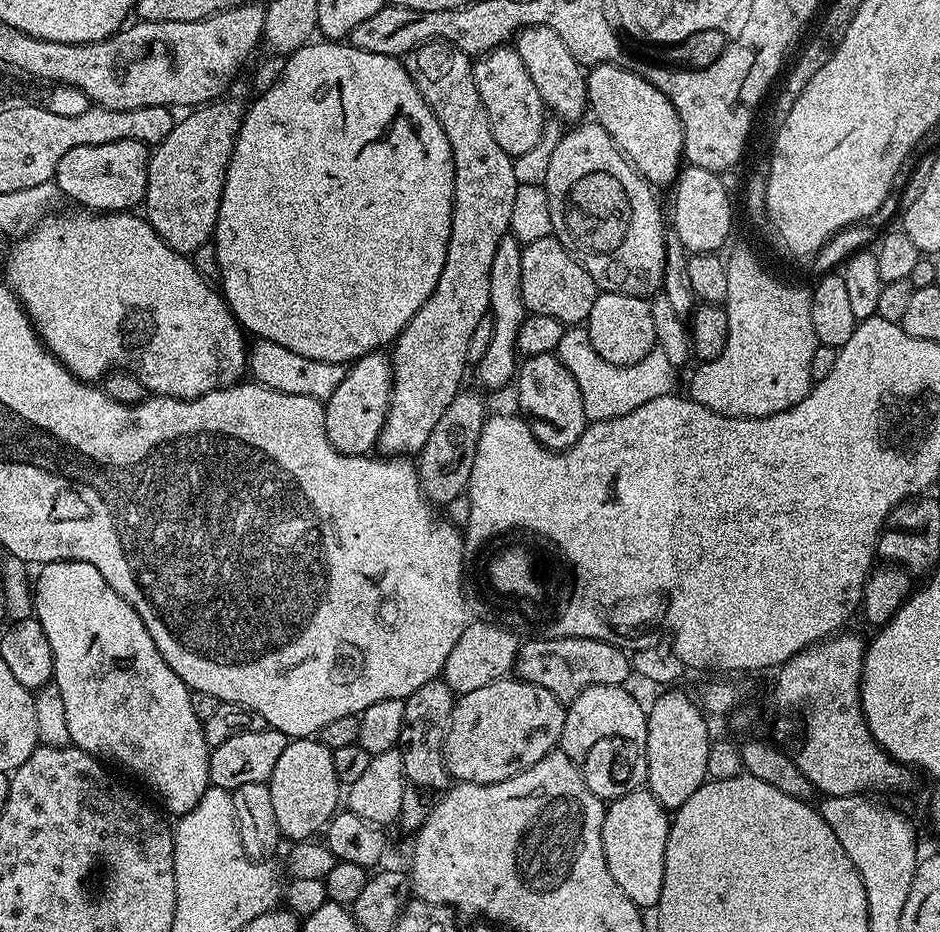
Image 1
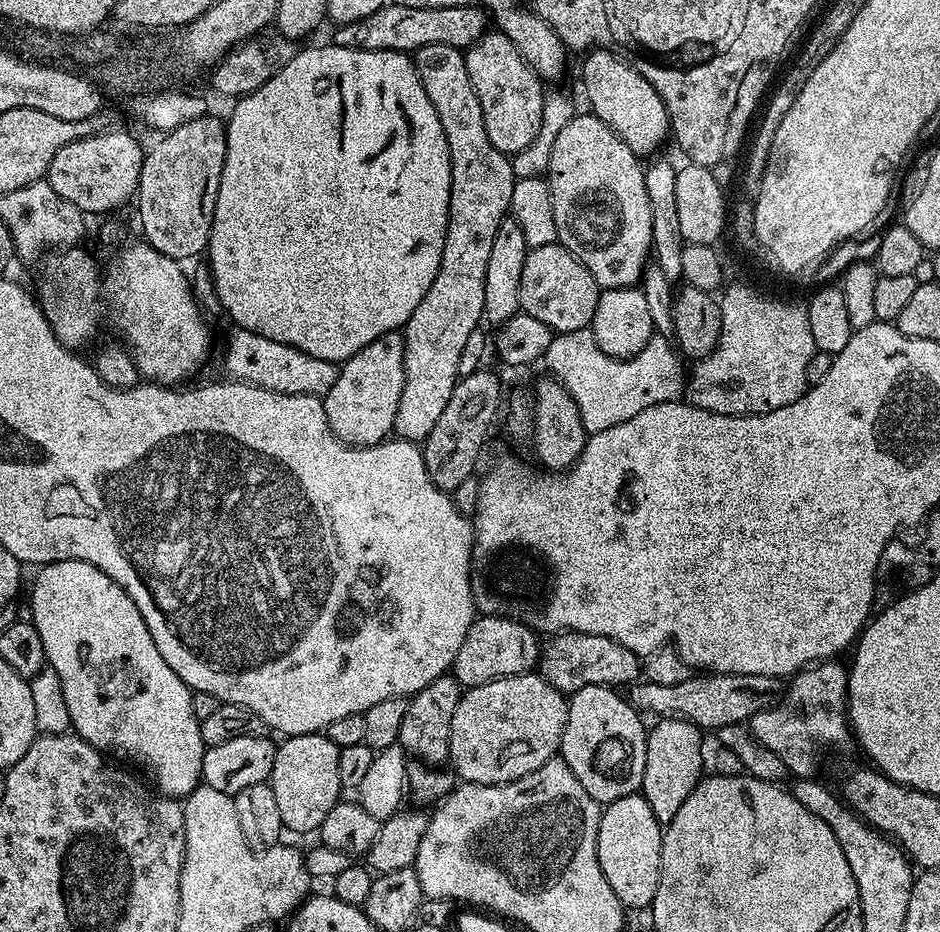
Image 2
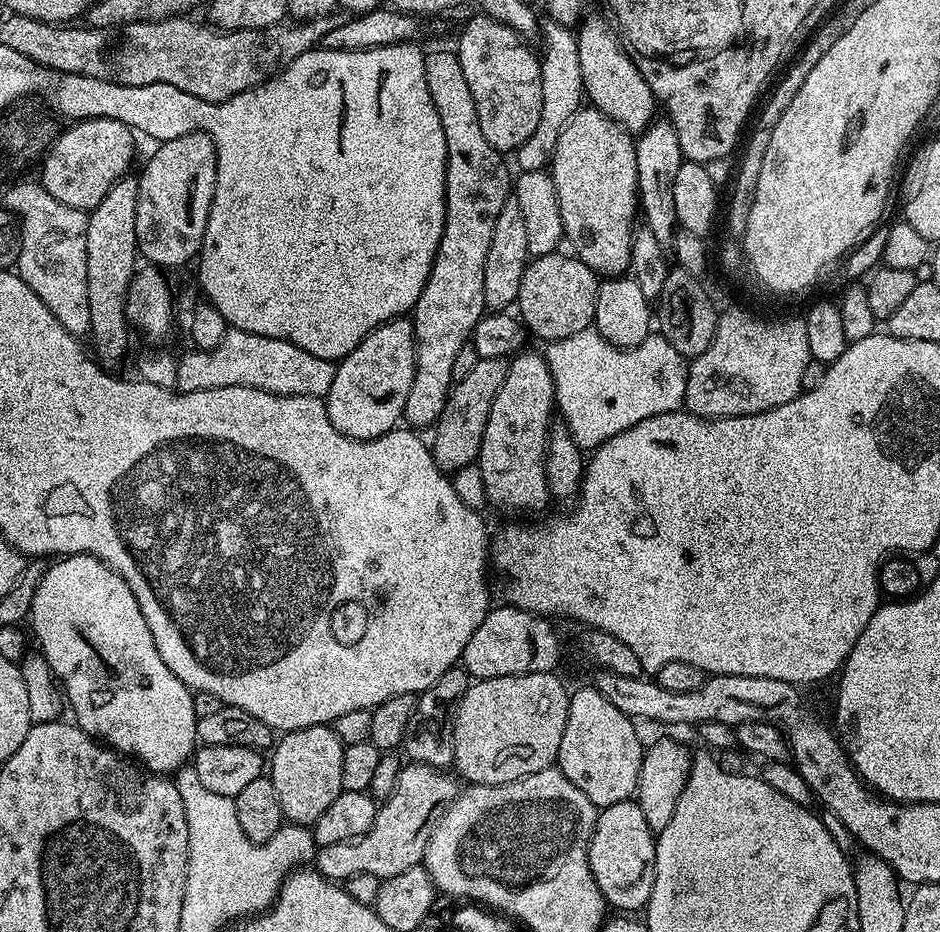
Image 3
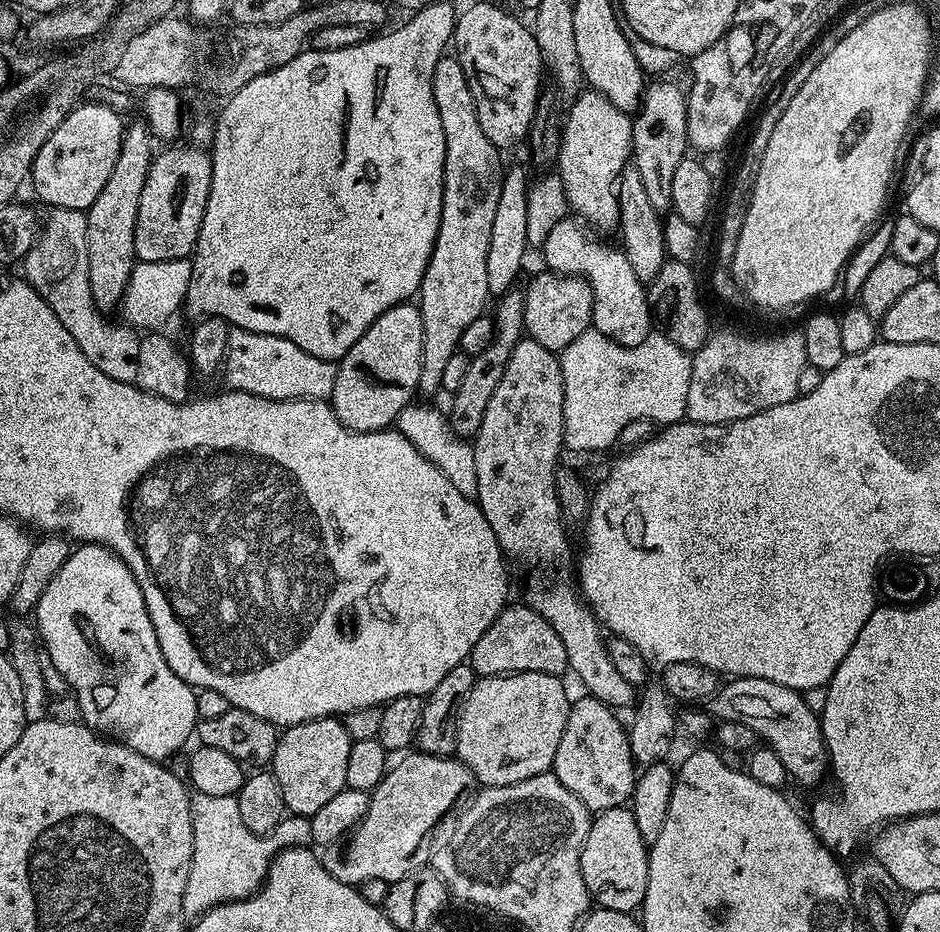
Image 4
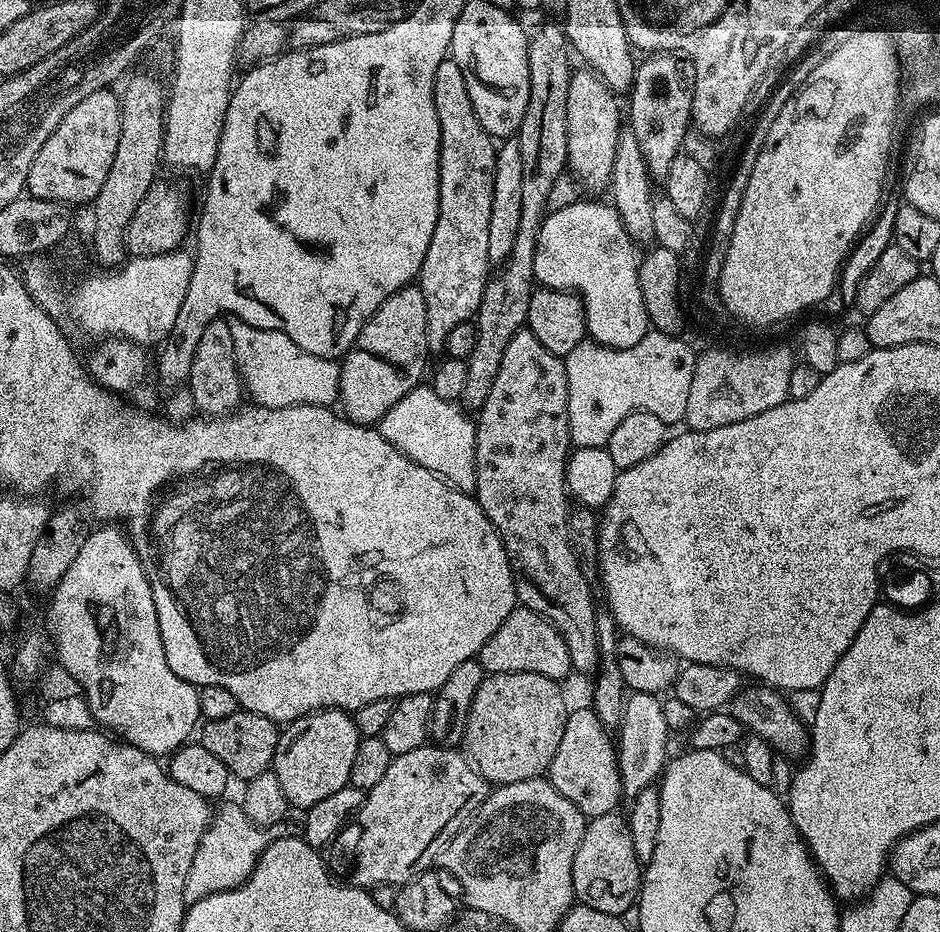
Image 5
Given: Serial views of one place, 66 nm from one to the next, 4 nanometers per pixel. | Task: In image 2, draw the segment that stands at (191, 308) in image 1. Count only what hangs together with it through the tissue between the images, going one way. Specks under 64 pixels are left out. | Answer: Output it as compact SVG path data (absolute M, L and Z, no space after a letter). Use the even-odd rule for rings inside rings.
M146 242L132 244L119 249L120 257L112 264L108 277L104 280L104 292L108 295L108 316L114 327L120 331L119 339L132 355L136 368L145 381L165 386L180 386L188 380L208 360L212 348L212 332L192 296L192 286L188 283L188 273L181 261L170 258ZM69 247L61 253L57 260L52 260L44 268L44 277L40 280L38 303L44 312L44 317L50 322L54 334L67 348L80 350L83 344L88 344L96 336L100 328L100 319L104 316L104 308L100 305L100 268L83 252L83 247Z

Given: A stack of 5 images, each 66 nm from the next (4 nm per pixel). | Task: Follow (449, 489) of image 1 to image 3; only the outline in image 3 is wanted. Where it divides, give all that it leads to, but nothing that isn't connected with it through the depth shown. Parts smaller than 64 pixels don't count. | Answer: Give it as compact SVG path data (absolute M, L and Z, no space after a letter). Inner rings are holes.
M504 358L494 360L477 359L474 370L466 374L466 378L453 383L446 406L434 425L430 447L434 462L445 474L455 474L462 471L468 465L477 463L480 447L482 446L482 434L486 434L486 418L490 418L490 406L494 406L496 392L502 386L506 378L506 370L509 361Z

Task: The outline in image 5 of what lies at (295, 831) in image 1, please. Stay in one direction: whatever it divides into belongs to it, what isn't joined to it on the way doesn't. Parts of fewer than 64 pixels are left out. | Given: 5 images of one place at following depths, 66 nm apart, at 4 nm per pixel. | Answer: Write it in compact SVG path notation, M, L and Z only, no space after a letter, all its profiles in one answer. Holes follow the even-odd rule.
M338 707L312 712L291 721L281 731L270 770L278 778L282 794L286 794L293 809L307 810L314 802L322 802L322 798L330 798L330 794L349 787L350 769L354 766L362 737L355 719L344 711L343 707Z

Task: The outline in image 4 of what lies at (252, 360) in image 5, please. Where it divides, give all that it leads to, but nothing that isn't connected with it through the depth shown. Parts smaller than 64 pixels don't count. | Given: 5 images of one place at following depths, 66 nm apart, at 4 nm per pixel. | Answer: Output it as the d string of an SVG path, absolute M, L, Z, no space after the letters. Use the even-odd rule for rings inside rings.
M234 327L228 329L222 377L231 391L271 400L328 400L334 390L336 369L333 361L314 358L314 354L306 354L302 346L294 346L294 342L281 336Z

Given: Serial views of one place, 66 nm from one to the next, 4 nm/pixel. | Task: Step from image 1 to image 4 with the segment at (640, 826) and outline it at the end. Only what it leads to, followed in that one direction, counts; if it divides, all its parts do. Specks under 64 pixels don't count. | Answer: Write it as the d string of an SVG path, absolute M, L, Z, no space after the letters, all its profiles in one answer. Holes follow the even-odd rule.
M621 806L599 813L593 819L590 830L586 834L586 842L582 846L582 858L580 859L582 882L586 882L589 897L599 907L606 910L635 913L643 905L646 898L648 849L649 845L642 842L642 834L638 834L638 822L634 822L631 807Z

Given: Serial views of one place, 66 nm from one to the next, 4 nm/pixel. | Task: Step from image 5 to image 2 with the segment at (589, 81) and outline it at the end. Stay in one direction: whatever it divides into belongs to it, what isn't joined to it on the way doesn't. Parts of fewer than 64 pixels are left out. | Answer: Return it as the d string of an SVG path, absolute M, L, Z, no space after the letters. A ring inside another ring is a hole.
M578 114L575 116L572 121L558 133L558 139L554 141L554 151L550 154L550 166L546 173L546 179L550 186L550 202L554 202L556 238L558 243L561 244L566 251L580 259L582 266L586 266L586 270L590 270L590 274L594 274L594 278L601 289L631 288L639 285L644 274L644 267L650 262L650 257L652 256L650 198L646 198L644 170L645 165L642 163L641 157L636 156L634 150L630 150L630 146L626 146L626 142L622 142L622 138L618 138L618 134L614 134L614 130L610 130L610 126L606 126L606 122L602 122L597 116L591 114L585 114L585 116L584 114Z

